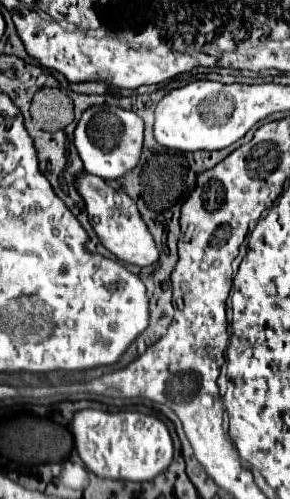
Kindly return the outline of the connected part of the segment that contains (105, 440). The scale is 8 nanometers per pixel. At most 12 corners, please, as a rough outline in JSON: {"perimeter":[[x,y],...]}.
{"perimeter":[[79,410],[71,434],[99,478],[143,482],[173,462],[165,422]]}

